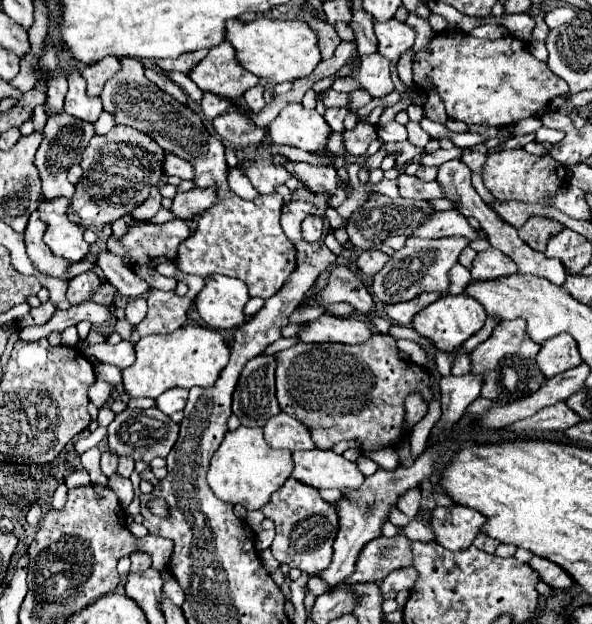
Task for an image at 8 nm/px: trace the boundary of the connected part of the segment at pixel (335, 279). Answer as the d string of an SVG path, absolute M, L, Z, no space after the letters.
M336 265L332 269L326 289L316 299L320 299L320 301L316 301L316 305L330 305L330 303L342 301L342 303L350 303L360 313L374 311L368 289L346 265Z

